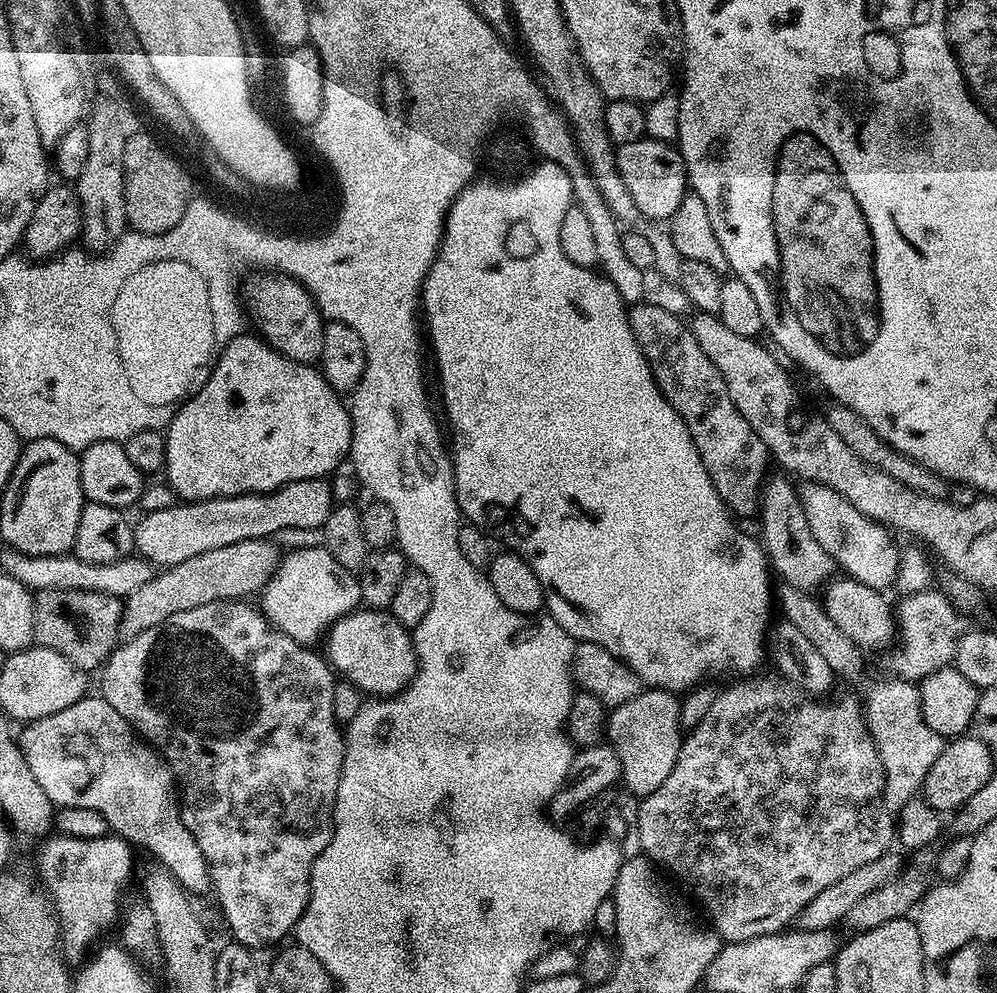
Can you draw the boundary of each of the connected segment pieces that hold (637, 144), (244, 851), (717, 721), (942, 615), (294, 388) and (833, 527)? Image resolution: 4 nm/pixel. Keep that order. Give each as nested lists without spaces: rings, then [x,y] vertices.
[[[645,138],[619,145],[616,148],[616,168],[622,174],[622,182],[626,182],[626,190],[630,190],[630,198],[634,198],[638,210],[657,222],[671,220],[674,210],[678,210],[690,188],[679,147],[667,140]]]
[[[219,600],[218,602],[206,602],[206,606],[194,606],[194,610],[182,610],[182,614],[174,614],[174,618],[166,618],[166,622],[162,622],[162,626],[154,626],[150,630],[146,630],[142,634],[138,634],[133,640],[121,643],[112,655],[108,657],[103,665],[102,673],[104,677],[100,680],[99,691],[102,693],[106,702],[110,702],[110,706],[114,706],[114,710],[118,710],[118,714],[122,714],[122,718],[126,718],[126,722],[131,728],[135,728],[137,733],[147,743],[151,744],[164,760],[168,763],[168,769],[172,771],[172,775],[178,785],[178,799],[180,801],[180,817],[186,826],[186,830],[190,830],[190,834],[194,834],[194,842],[198,842],[198,846],[202,849],[202,858],[206,858],[206,866],[208,873],[212,879],[211,891],[216,892],[216,900],[220,903],[220,912],[224,915],[224,920],[228,923],[228,928],[232,931],[231,939],[237,944],[243,944],[249,950],[257,950],[256,948],[264,948],[267,944],[279,945],[284,935],[291,933],[295,929],[297,921],[300,920],[304,911],[308,909],[308,895],[310,894],[310,878],[312,877],[312,867],[318,858],[318,854],[322,854],[322,850],[326,850],[326,846],[332,837],[332,815],[336,809],[336,795],[338,794],[338,786],[340,785],[340,775],[342,774],[342,766],[344,765],[344,738],[345,733],[342,731],[342,724],[336,720],[334,716],[334,692],[337,681],[334,679],[333,669],[330,667],[327,659],[323,655],[320,656],[311,647],[294,642],[294,638],[290,638],[286,634],[282,634],[275,626],[268,621],[268,617],[264,615],[259,607],[253,606],[251,603],[239,600]]]
[[[752,674],[740,678],[737,684],[728,689],[717,691],[714,706],[709,712],[681,739],[678,758],[674,762],[674,770],[666,777],[666,782],[658,786],[650,795],[639,801],[640,809],[634,816],[634,835],[638,848],[653,864],[665,873],[673,872],[694,895],[700,899],[702,907],[708,911],[711,927],[721,941],[737,944],[759,936],[775,936],[785,931],[788,924],[797,919],[800,911],[810,903],[826,886],[834,886],[838,878],[846,878],[858,866],[866,866],[866,862],[874,862],[889,851],[894,844],[894,824],[889,813],[884,811],[884,771],[878,758],[878,750],[868,733],[868,723],[864,720],[864,710],[859,699],[844,696],[841,700],[817,698],[808,695],[800,688],[789,684],[779,675],[760,676]]]
[[[940,590],[910,594],[899,602],[901,604],[895,609],[898,639],[887,653],[888,668],[892,671],[889,673],[902,680],[919,682],[925,676],[934,674],[940,668],[947,668],[953,663],[956,641],[966,631],[965,617]]]
[[[241,334],[232,339],[222,350],[222,354],[216,359],[216,365],[212,367],[208,374],[208,381],[198,391],[180,405],[180,409],[175,412],[172,419],[166,425],[166,465],[167,483],[172,485],[177,497],[181,501],[191,502],[194,500],[209,500],[219,496],[241,496],[247,492],[273,492],[290,482],[299,480],[319,480],[328,478],[341,467],[340,464],[349,459],[352,451],[352,417],[349,409],[344,404],[337,392],[324,381],[324,373],[317,370],[310,364],[299,364],[290,358],[286,358],[275,348],[265,344],[259,335]]]
[[[810,484],[799,485],[802,510],[806,510],[806,522],[810,522],[810,534],[834,558],[837,569],[844,568],[849,577],[871,588],[888,590],[895,585],[900,561],[900,548],[892,541],[893,533],[877,520],[866,518],[862,510],[854,510],[842,494],[830,490],[830,486]]]

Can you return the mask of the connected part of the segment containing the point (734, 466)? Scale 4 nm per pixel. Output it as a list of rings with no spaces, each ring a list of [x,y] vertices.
[[[648,303],[631,305],[628,321],[654,374],[658,390],[666,402],[674,406],[678,418],[686,422],[686,430],[690,430],[690,438],[702,458],[702,466],[706,466],[714,482],[714,490],[718,490],[729,512],[737,517],[755,517],[760,507],[760,489],[769,475],[768,448],[762,438],[754,434],[750,422],[738,414],[738,406],[734,406],[718,366],[702,354],[702,346],[698,346],[691,327],[685,321],[683,324],[674,313],[667,312],[662,305]]]

